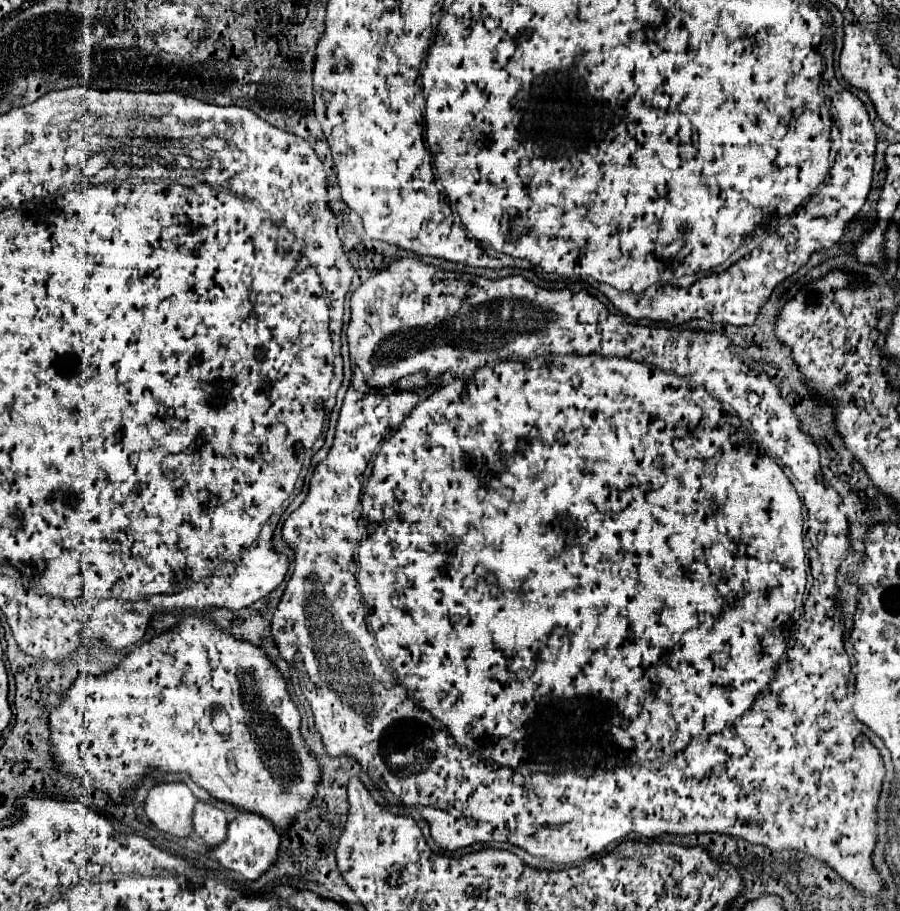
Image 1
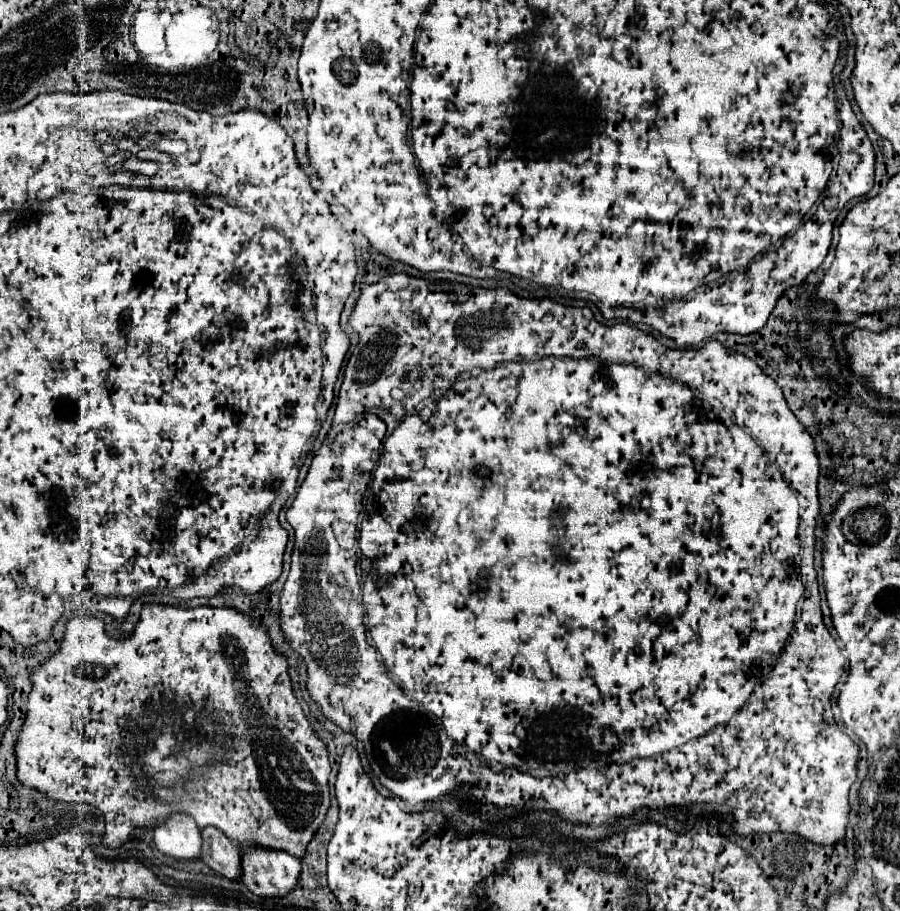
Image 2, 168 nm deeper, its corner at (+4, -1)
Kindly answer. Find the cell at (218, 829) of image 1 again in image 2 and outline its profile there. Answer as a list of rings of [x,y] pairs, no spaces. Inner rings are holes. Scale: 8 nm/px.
[[[207,826],[201,830],[203,846],[201,846],[201,860],[215,870],[217,874],[223,874],[227,878],[239,878],[241,876],[241,856],[235,842],[231,842],[221,830],[215,830],[215,826]]]

